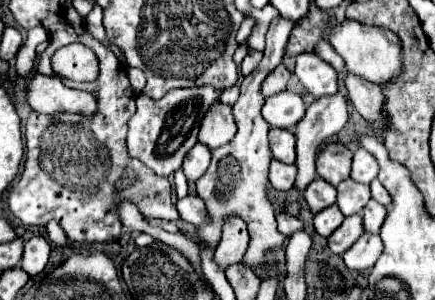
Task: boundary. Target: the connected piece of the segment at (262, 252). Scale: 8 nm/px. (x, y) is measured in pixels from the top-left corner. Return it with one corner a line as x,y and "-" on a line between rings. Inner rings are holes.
278,17
272,21
268,35
266,35
264,59
248,77
244,77
244,81
240,85
240,99
232,107
232,113
234,113
234,119
238,125
238,133
234,135
234,139
228,145
212,151
212,163
210,163
208,171
202,175
202,179
196,181
196,193
204,201
206,211
208,211
208,223
202,223
196,227
196,235
198,235
200,243
204,247
216,249
216,245
222,239
224,221
230,215
240,217
246,223
248,235
250,235
250,243
248,243
246,255
242,259
242,265
254,269
254,271
264,271
268,267
266,253
274,247
280,247
286,239
286,237
282,237
282,233
278,233
274,205
268,197
268,167
272,161
272,151
268,147
270,125
260,115
260,109
264,103
264,97
260,93
260,85
266,79
266,75
282,63
284,49
286,49
292,27
294,27
294,23
290,23
290,19
284,19
284,17

